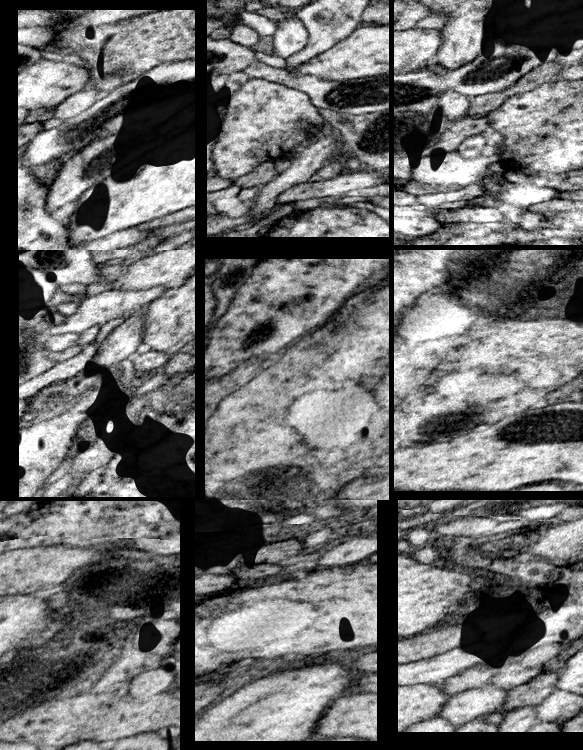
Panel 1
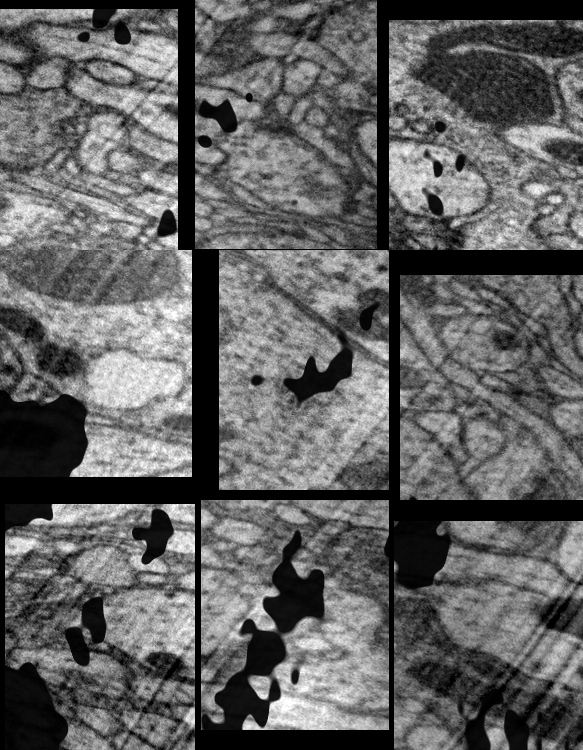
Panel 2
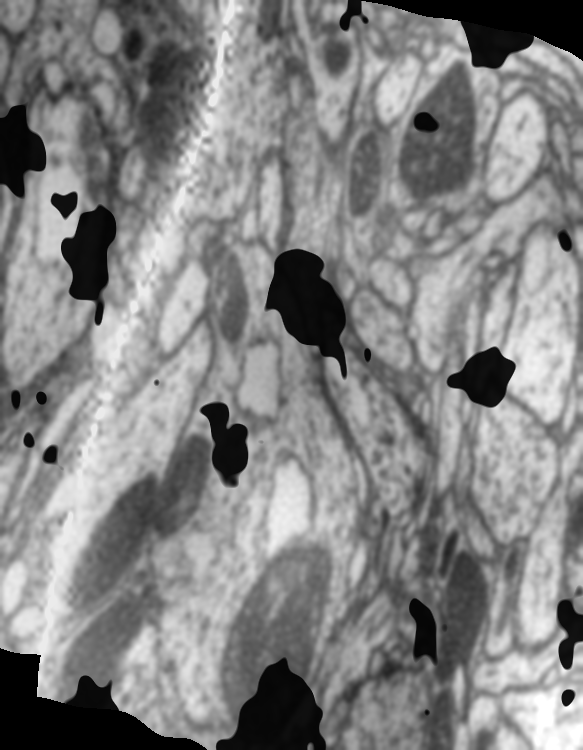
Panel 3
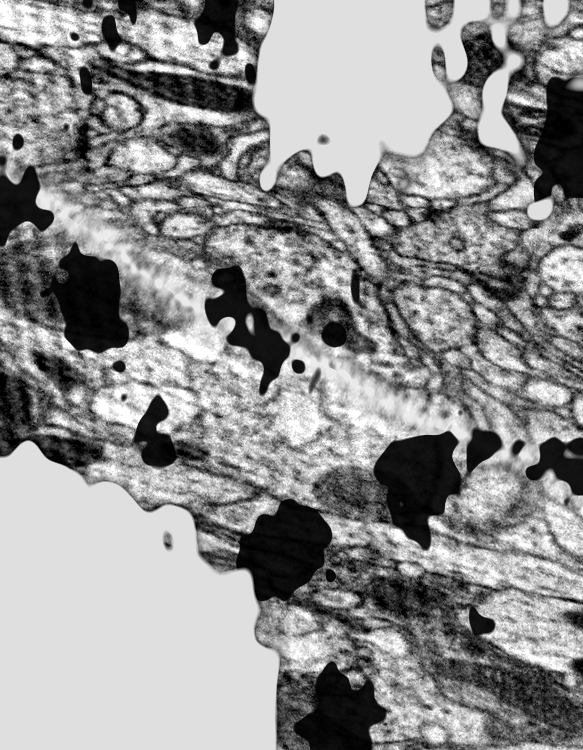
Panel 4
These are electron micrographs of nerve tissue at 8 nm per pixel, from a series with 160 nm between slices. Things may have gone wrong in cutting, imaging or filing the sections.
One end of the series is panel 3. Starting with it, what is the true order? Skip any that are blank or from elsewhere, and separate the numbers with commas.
3, 1, 4, 2

